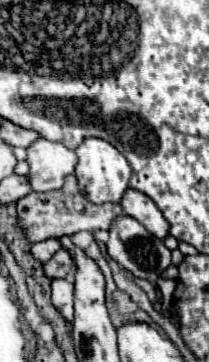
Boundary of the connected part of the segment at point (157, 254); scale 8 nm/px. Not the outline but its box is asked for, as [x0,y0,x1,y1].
[106,215,170,283]

